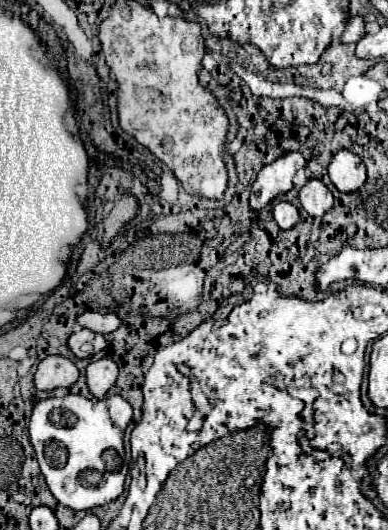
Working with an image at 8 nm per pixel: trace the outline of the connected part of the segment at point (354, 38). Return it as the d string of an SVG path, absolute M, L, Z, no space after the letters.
M353 16L341 36L341 42L349 44L349 42L359 42L359 38L365 36L365 22L361 16Z

